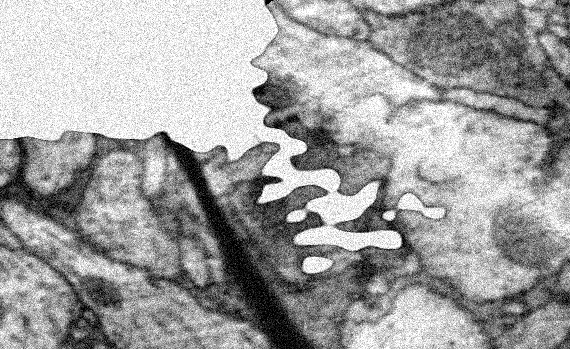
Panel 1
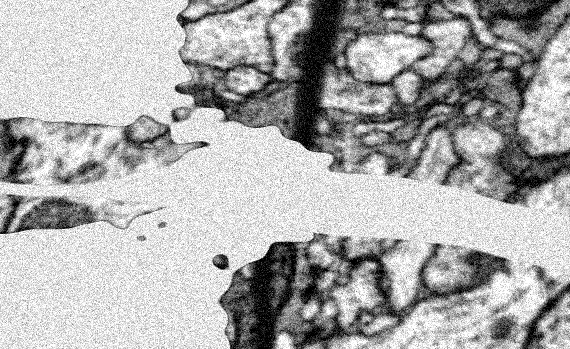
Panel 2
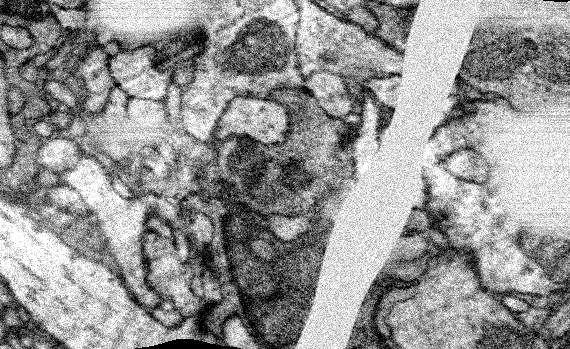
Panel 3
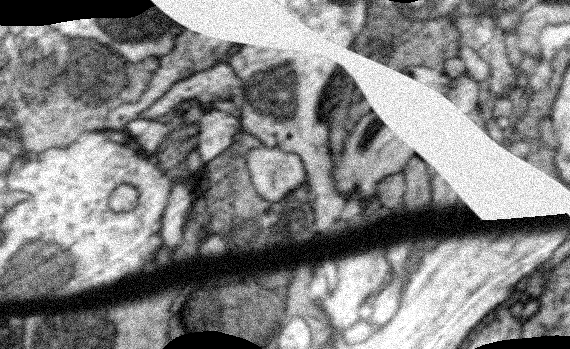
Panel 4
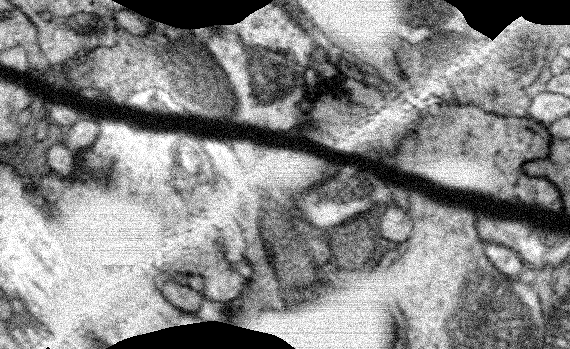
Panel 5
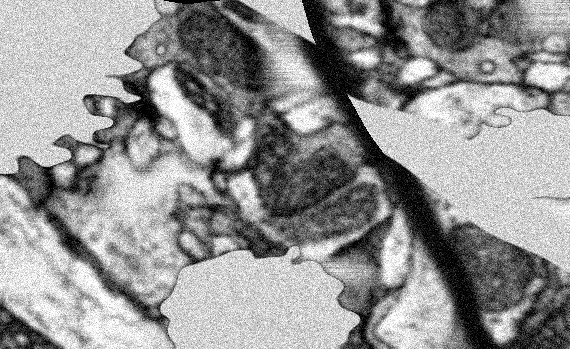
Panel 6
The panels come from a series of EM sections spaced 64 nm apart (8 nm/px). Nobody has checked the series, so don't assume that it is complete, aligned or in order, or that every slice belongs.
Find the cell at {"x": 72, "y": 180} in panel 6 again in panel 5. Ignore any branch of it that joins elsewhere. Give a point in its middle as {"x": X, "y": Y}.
{"x": 58, "y": 156}

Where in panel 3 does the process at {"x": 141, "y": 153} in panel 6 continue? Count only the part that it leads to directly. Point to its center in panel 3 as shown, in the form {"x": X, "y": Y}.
{"x": 115, "y": 112}

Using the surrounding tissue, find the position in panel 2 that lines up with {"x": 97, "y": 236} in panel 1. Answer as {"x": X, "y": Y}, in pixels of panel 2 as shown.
{"x": 490, "y": 263}

